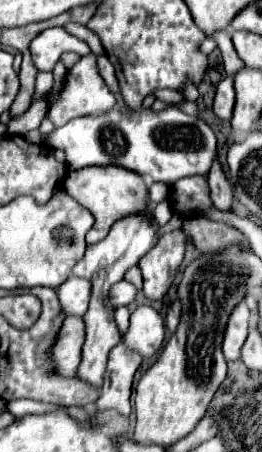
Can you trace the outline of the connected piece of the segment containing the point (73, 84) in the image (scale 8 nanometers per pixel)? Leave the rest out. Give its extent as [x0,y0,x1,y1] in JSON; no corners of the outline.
[48,54,116,128]

